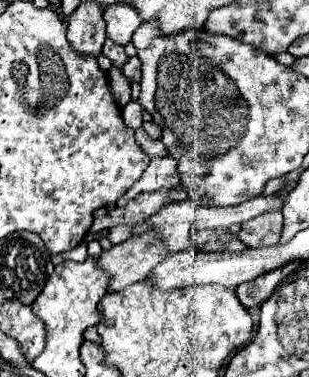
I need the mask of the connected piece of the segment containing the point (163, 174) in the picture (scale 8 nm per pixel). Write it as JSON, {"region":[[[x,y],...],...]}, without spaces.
{"region":[[[170,156],[152,158],[152,162],[148,164],[148,168],[140,176],[140,180],[134,186],[130,186],[130,190],[124,194],[124,198],[120,198],[118,206],[124,206],[124,202],[128,202],[128,198],[136,198],[140,192],[170,190],[170,188],[176,188],[178,184],[180,184],[180,178],[178,178],[176,164],[172,162],[172,158]]]}

